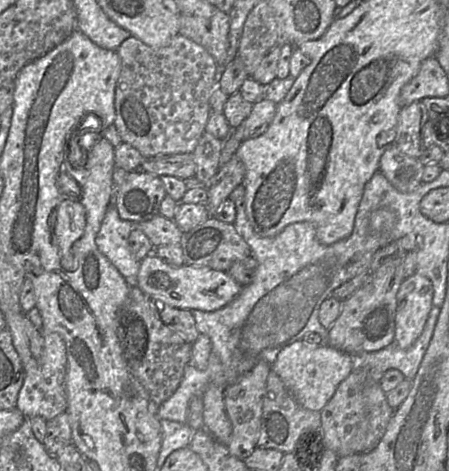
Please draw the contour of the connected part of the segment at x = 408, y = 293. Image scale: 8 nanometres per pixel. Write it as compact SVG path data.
M415 272L404 278L397 293L394 344L407 349L422 333L433 307L432 282Z

